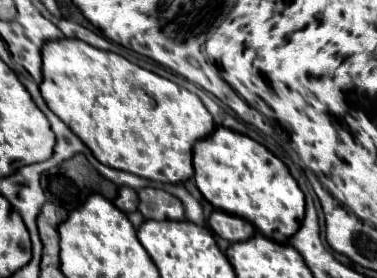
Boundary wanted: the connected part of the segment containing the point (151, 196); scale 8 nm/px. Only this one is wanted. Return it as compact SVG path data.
M142 188L138 190L138 196L138 210L144 214L146 220L184 220L182 202L166 190Z

